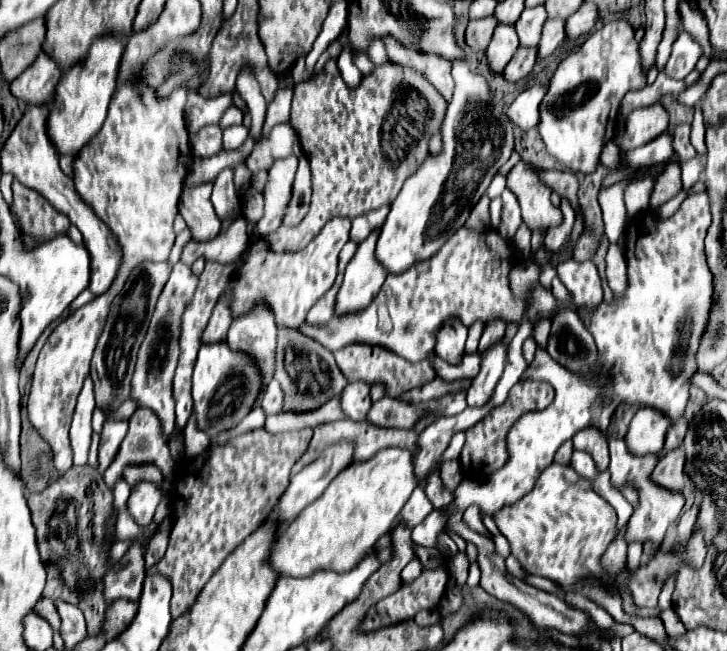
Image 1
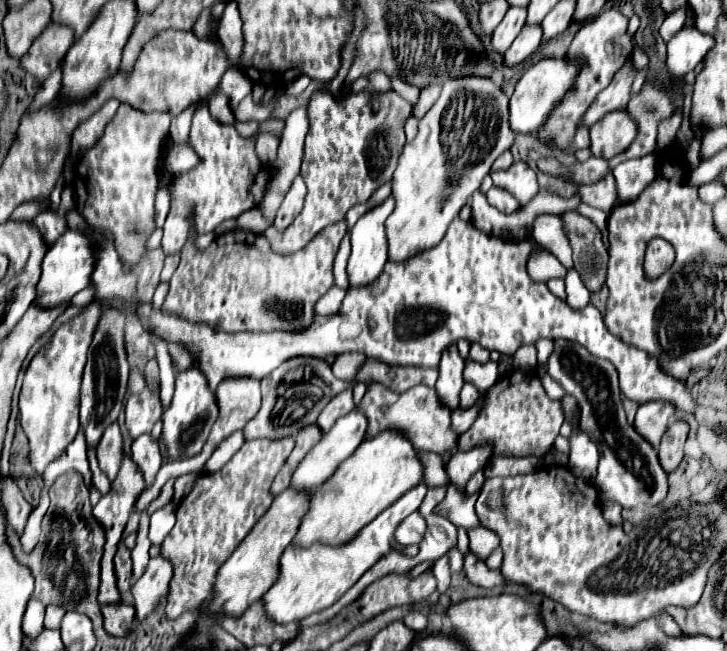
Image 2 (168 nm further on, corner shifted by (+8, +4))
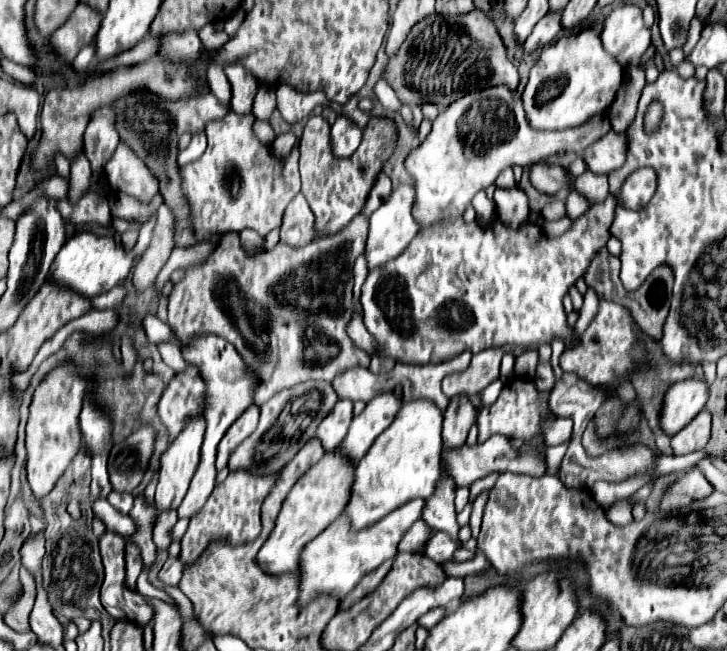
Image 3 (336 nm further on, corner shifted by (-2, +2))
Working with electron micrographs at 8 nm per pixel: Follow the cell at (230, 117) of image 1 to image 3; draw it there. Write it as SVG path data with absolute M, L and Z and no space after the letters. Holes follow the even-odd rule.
M212 65L212 67L208 69L208 85L210 85L210 91L218 97L218 101L220 101L224 107L230 107L232 87L230 87L230 81L228 81L228 77L224 75L224 69L222 69L222 67Z

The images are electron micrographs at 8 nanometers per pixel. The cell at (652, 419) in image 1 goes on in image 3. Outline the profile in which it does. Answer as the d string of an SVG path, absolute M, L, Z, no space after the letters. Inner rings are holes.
M686 379L674 383L662 401L660 411L660 429L674 437L680 429L684 429L702 409L708 399L708 385L696 379Z

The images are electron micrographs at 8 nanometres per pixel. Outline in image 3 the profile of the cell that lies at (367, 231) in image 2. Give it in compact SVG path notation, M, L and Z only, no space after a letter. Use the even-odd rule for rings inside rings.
M398 185L394 187L392 195L370 215L370 231L368 231L368 241L366 241L366 261L368 269L382 267L386 261L396 259L416 237L418 233L418 223L412 217L412 203L414 203L414 187L412 185Z

